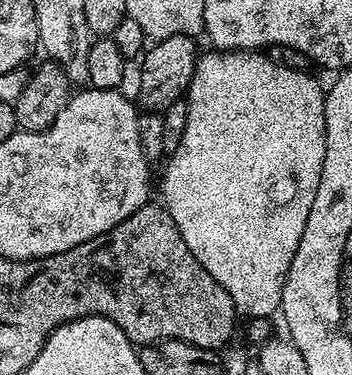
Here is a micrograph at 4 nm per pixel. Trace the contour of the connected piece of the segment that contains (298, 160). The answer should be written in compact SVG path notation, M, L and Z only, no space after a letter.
M228 50L226 52L210 52L211 54L200 53L198 55L195 71L193 72L193 80L189 84L185 95L187 104L187 115L185 116L185 132L181 132L181 144L177 144L177 148L166 159L167 167L163 170L163 198L162 205L167 207L169 216L173 216L173 224L177 224L177 232L181 232L181 240L185 240L185 244L189 244L189 252L193 252L193 256L197 256L197 260L201 264L201 268L205 268L205 272L209 272L209 276L213 276L213 280L217 280L217 284L221 284L221 288L225 288L225 292L229 292L229 296L233 300L236 311L240 315L247 314L248 319L272 317L271 313L278 311L283 304L283 289L285 288L285 280L289 272L289 264L293 264L293 256L297 252L297 244L301 244L303 233L305 232L305 224L309 220L309 208L313 208L313 196L317 196L317 188L321 184L321 168L325 164L325 148L327 147L327 133L325 132L325 90L319 87L319 82L313 75L309 74L306 69L294 70L293 68L281 68L280 65L273 64L273 60L268 58L266 53L256 52L253 50Z

